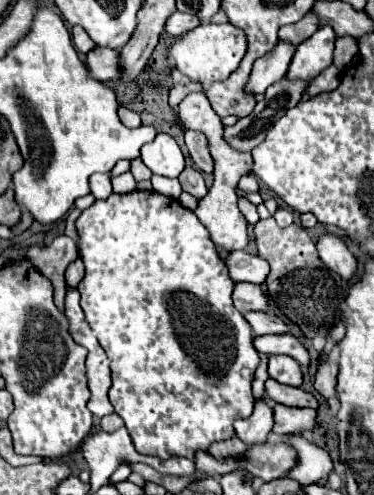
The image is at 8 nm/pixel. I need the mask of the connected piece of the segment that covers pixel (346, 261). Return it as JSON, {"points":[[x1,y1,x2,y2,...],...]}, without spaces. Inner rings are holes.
{"points":[[321,234,317,242,317,250,319,250,319,258,327,264,327,268,337,272,343,280,351,280,355,276,357,260,349,252,345,240,341,240,335,234]]}

